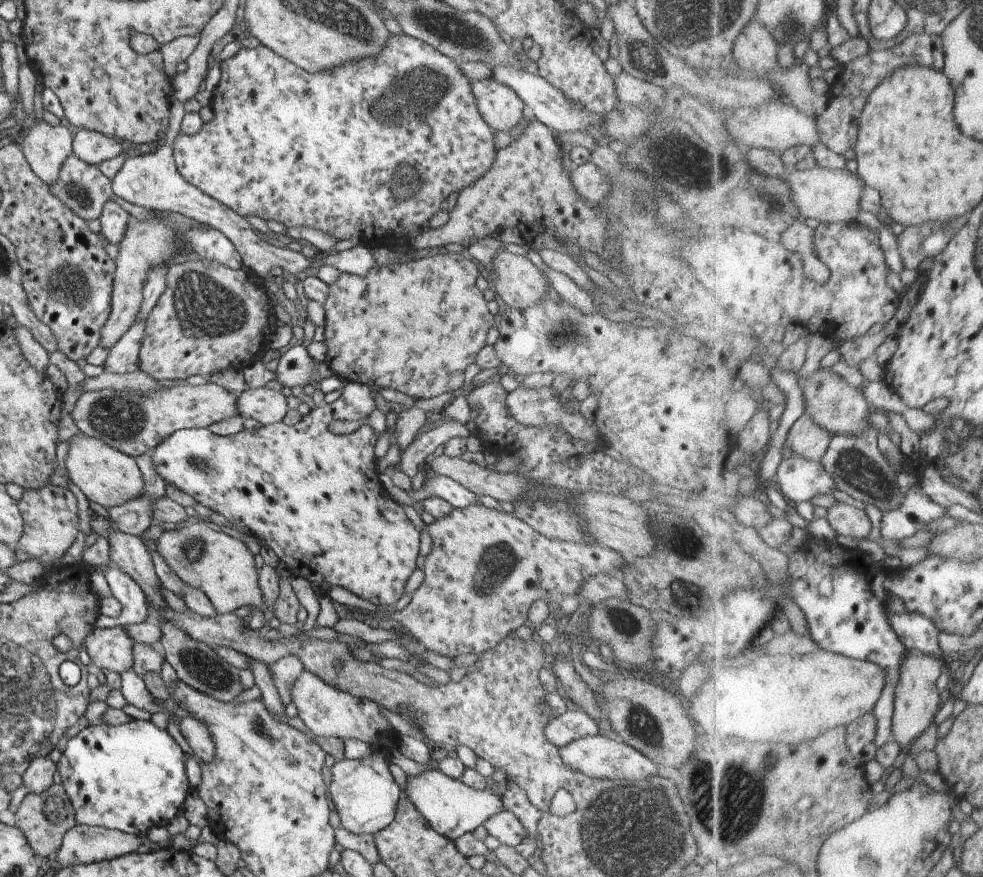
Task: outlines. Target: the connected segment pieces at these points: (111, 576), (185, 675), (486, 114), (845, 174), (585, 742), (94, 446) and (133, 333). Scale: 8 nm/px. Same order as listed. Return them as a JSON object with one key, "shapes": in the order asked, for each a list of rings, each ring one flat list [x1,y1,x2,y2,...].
{"shapes":[[[107,564,101,572,108,584,109,590,115,600,121,605,119,624,136,625,150,618,149,606,143,591,123,571,114,564]],[[163,617,156,623,160,628,159,642,163,647,165,661,171,665,177,679,194,688,197,692,213,697,222,703,233,701,235,696,242,691,237,675,239,669,221,659,214,647,188,637,178,626,166,621]],[[493,79,471,83,471,92,483,120,495,132,509,132,525,117,523,101,512,88]],[[815,166,810,169,787,169,781,176,786,181,791,194,790,202,797,208,800,218,813,218,820,223,853,222,863,212,861,196,863,196,864,180,856,172,847,168,826,169]],[[593,735,572,740,559,748,562,763,592,779,643,780,656,774,657,766,649,757,626,745,622,740,610,740,603,735]],[[79,433,70,438,65,466,67,476,85,498,107,510,136,499,142,493,144,482,134,459,100,440]],[[135,319,125,334,108,350,102,368,115,374,135,373,138,368,138,350,144,333,145,319]]]}

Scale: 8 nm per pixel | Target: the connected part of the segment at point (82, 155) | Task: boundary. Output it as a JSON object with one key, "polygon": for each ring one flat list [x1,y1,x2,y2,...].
{"polygon":[[81,129,73,135,71,152,83,162,98,165,123,152,123,148,111,137,95,131]]}

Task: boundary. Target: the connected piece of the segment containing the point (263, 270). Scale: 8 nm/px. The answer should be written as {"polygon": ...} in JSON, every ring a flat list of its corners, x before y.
{"polygon":[[167,140,167,144,163,144,163,146,158,149,152,149,150,152,139,154,137,156,131,154,131,156,126,157,114,178,110,180,113,196,118,196,129,202,129,204,135,204,135,206,141,206,141,208,145,208,145,210,156,213,162,213,165,212,165,210,177,212,177,214,183,214,183,216,193,218,195,222,203,223,208,227,219,230,221,234,224,234,231,241,235,250,240,254,242,268,253,271,262,279,265,279,267,276,281,269,287,270,293,275,300,276,310,272,312,268,315,267,316,257,307,260,307,258,304,258,300,252,296,253,287,249,283,244,283,241,262,237,252,229,245,217,235,214,235,212,228,209,224,204,217,202,214,198,211,198,199,189,196,189,192,184,185,182,185,180,182,179,182,176,177,172,171,154,172,150,169,148,169,140]]}

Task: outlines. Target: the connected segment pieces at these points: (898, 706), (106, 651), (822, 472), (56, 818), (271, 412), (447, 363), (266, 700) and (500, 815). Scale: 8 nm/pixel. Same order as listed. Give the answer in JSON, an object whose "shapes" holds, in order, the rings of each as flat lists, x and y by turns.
{"shapes":[[[909,651,905,655,900,666,900,679,895,689,894,717,892,720,892,738,900,746,907,746,911,740,919,738,935,722,933,716,941,704,937,680,944,670,944,665,937,656,928,656,927,653]],[[120,626,93,628,85,638,85,650,95,668,120,674,132,668,132,643]],[[797,454,783,459,778,468,777,483,779,484,779,491,796,503,802,500,813,500,813,496,819,496,819,494,833,495,833,492,838,490,835,478,827,472,823,462,810,462,810,460]],[[52,784,39,794,27,793,14,813,14,822,37,858,51,857,59,848,63,835,76,825,72,804,60,784]],[[279,387,245,388,235,399,237,414,243,419,253,419,261,425,270,425,283,420,288,411,285,397]],[[447,252,445,255,430,254,417,261,408,261,404,264,393,263,384,267,373,266,363,277,350,275,349,273,340,273,338,279,328,285,328,295,323,301,322,307,324,310,324,326,319,331,319,337,327,347,327,352,323,362,341,378,347,379,348,382,356,382,369,388,378,390,381,388,389,388,403,392,413,398,431,398,439,396,443,392,451,392,462,386,463,372,469,364,473,364,475,355,479,349,485,345,485,336,487,330,495,327,495,316,487,311,487,301,482,297,481,292,475,286,475,278,477,278,477,266,467,260,463,255]],[[249,658,248,661,250,662,249,670,252,672,254,684,260,688,262,695,260,699,266,711,272,716,273,720,276,720,278,723,283,723,286,717,283,712,285,705,281,702,277,689,270,679,269,674,267,674,267,666]],[[501,811,485,819,483,828,489,836,494,836,500,844,515,848,526,836,526,830,511,811]]]}

